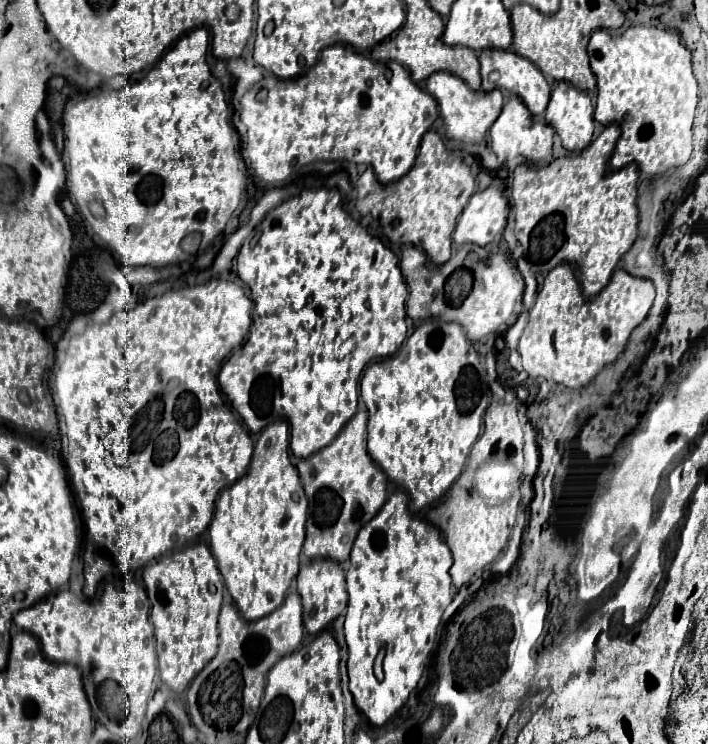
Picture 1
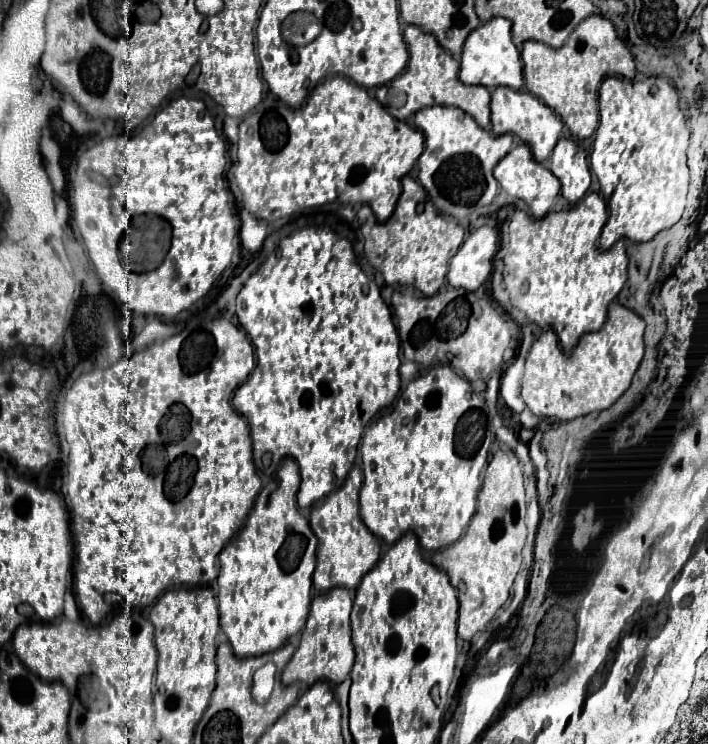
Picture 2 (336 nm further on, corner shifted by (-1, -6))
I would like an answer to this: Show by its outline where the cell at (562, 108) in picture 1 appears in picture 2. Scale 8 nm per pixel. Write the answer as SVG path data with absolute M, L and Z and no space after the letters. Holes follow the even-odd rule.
M561 137L551 155L551 171L561 181L561 193L569 203L579 203L589 191L591 173L585 147L571 139Z

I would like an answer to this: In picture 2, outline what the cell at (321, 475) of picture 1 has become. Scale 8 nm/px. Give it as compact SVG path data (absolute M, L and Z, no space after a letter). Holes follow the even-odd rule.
M355 463L349 471L341 489L331 491L325 499L311 507L309 523L319 541L317 545L317 567L313 573L313 585L317 591L327 591L331 587L345 587L355 589L363 575L379 561L381 557L381 539L375 537L363 523L359 513L359 491L361 491L363 471Z

